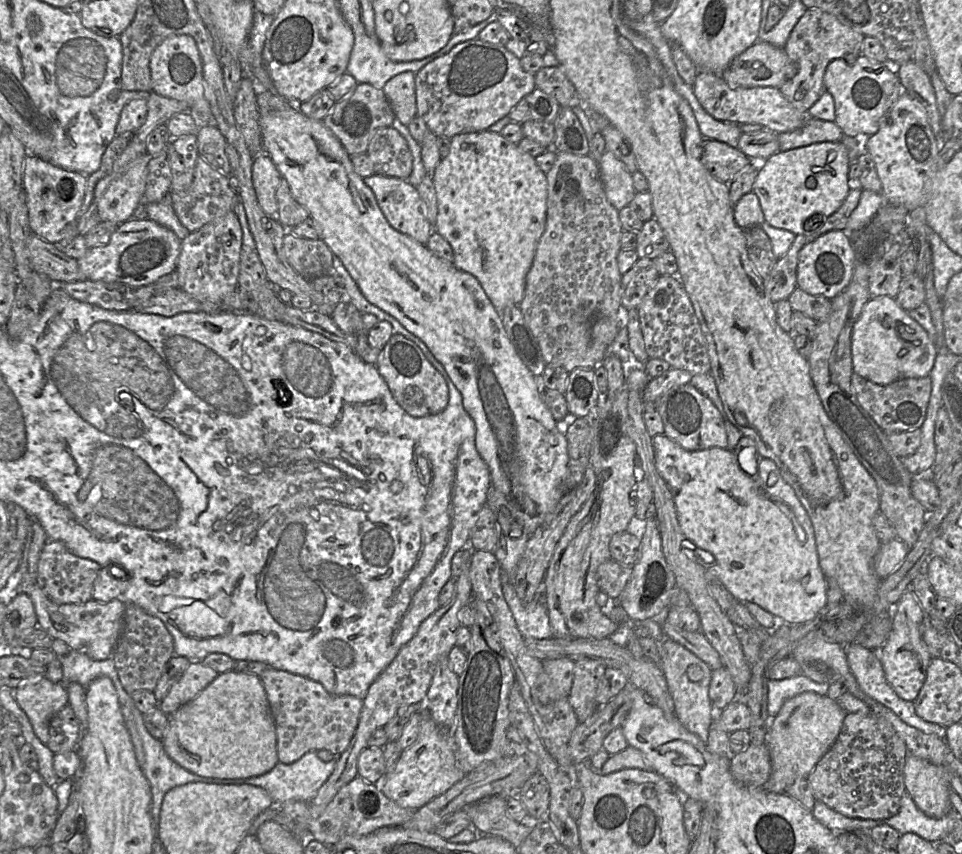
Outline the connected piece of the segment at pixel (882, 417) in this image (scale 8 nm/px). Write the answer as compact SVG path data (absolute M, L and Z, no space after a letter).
M853 372L851 387L860 406L885 433L900 433L920 429L926 419L932 391L932 382L929 376L905 378L887 385L878 385Z

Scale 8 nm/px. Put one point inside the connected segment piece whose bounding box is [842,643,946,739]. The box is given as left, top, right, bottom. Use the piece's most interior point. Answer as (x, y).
(864, 664)

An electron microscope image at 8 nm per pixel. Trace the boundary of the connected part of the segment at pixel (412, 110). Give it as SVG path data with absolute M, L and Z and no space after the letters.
M405 71L389 79L382 88L387 97L395 117L408 126L417 116L415 73Z

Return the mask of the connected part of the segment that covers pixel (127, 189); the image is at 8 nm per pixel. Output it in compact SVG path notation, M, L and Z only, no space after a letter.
M144 154L124 174L109 184L96 206L96 213L101 221L122 224L132 219L145 192L149 160L150 156Z

